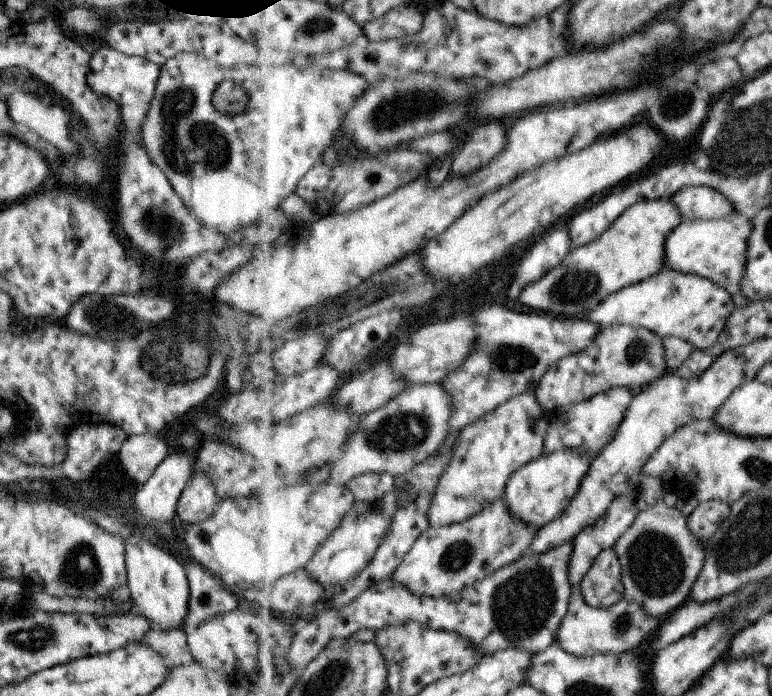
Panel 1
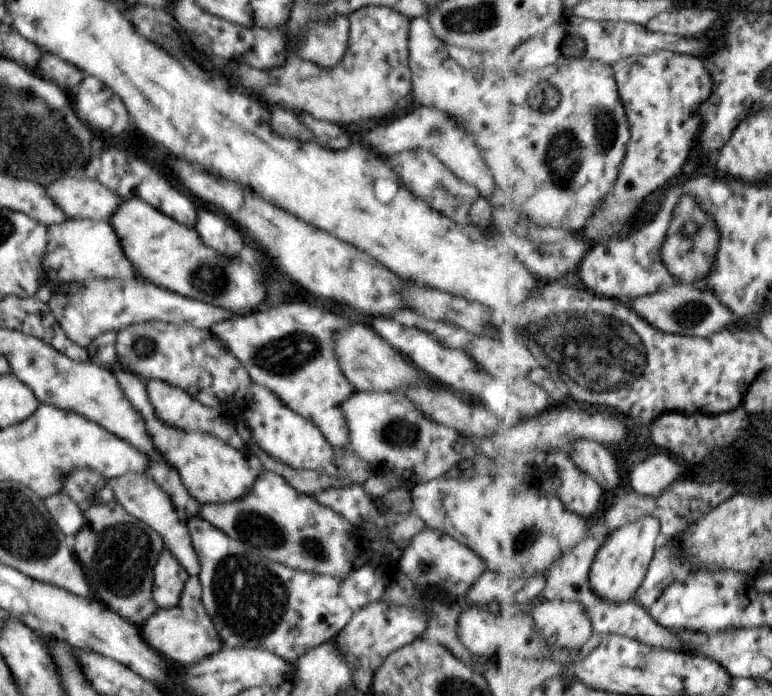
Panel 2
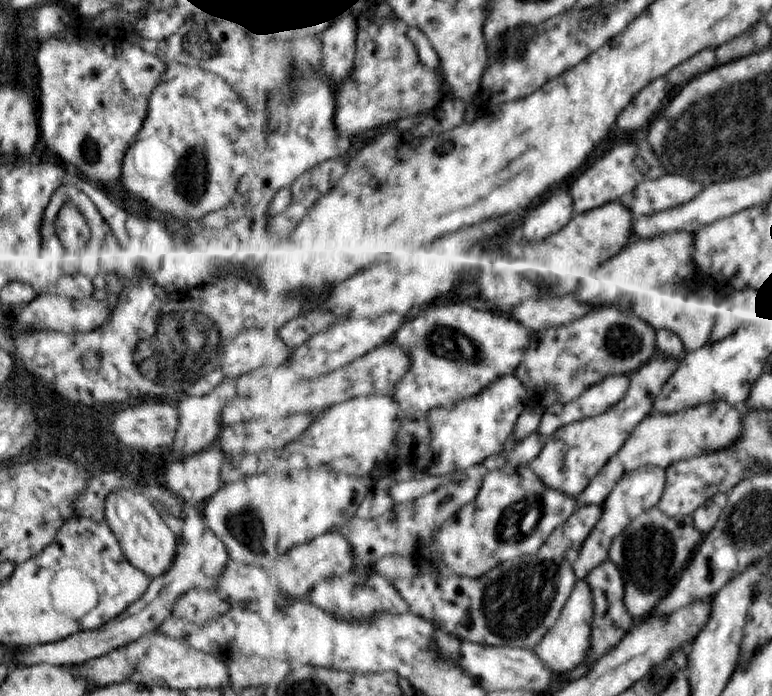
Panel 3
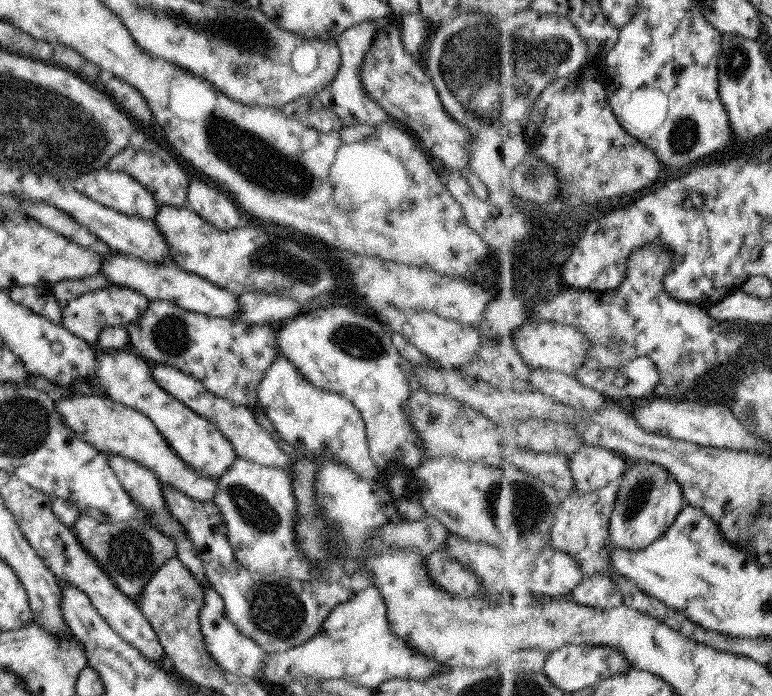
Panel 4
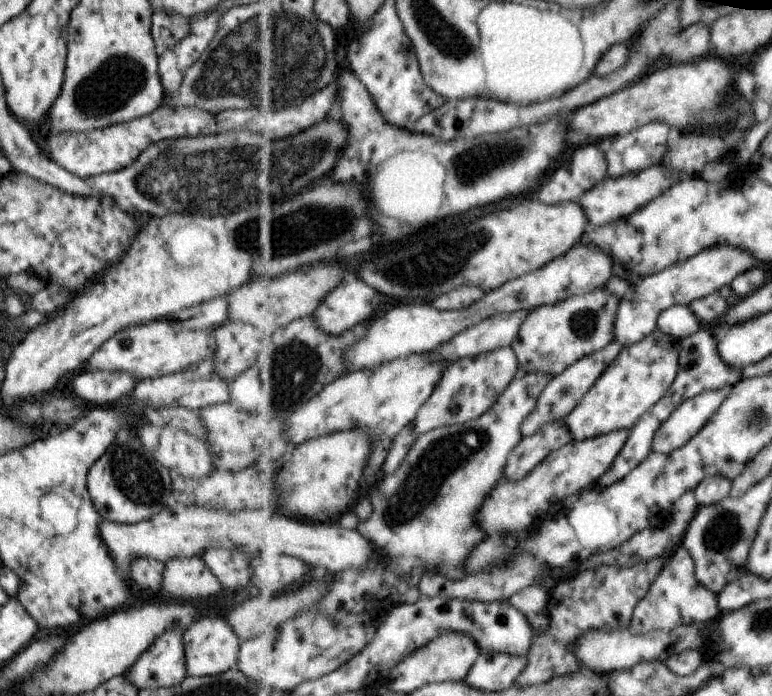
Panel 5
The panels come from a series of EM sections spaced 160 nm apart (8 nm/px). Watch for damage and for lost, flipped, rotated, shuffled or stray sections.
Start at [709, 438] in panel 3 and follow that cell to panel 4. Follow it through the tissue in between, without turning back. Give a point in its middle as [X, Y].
[111, 429]

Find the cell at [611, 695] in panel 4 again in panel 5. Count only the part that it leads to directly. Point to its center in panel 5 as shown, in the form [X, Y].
[162, 664]

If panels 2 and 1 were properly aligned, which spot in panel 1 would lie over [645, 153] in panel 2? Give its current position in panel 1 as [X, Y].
[126, 153]

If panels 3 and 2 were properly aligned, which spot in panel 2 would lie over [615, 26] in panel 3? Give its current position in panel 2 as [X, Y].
[150, 27]

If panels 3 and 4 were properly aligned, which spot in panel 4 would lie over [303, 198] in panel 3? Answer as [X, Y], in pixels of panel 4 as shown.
[462, 199]

